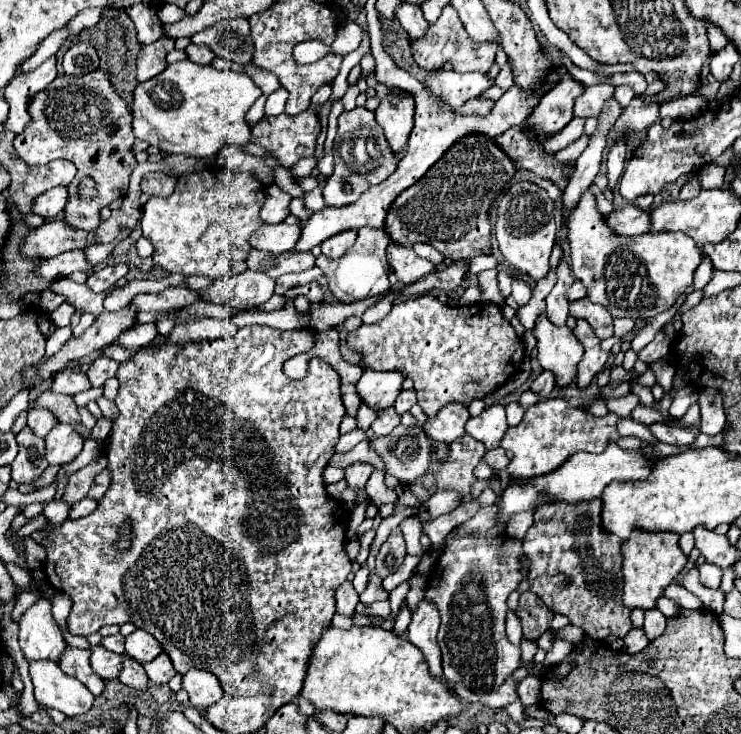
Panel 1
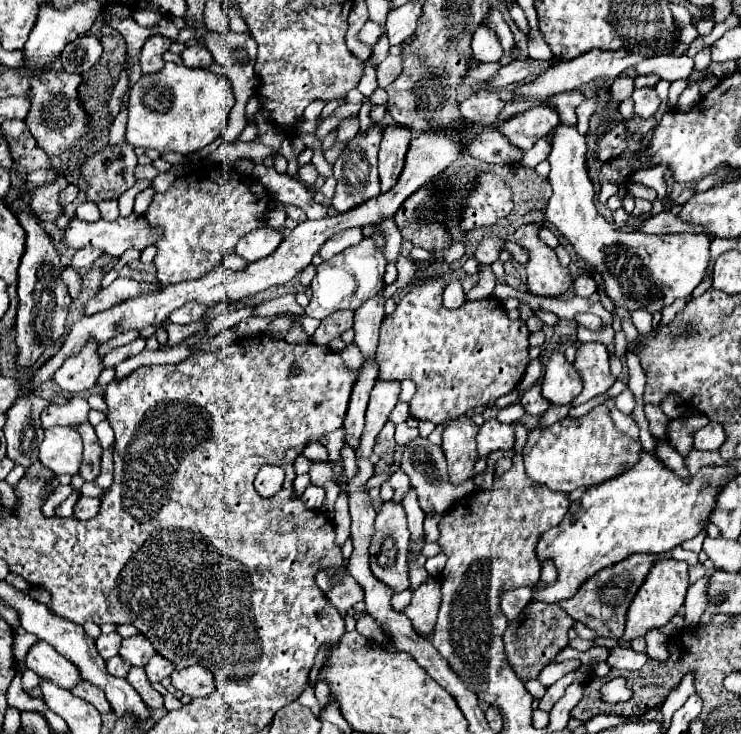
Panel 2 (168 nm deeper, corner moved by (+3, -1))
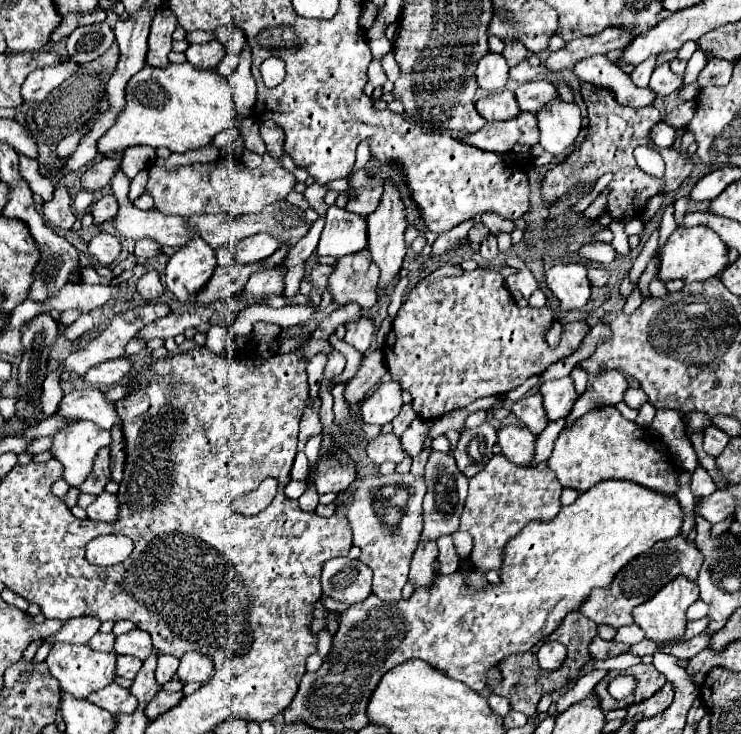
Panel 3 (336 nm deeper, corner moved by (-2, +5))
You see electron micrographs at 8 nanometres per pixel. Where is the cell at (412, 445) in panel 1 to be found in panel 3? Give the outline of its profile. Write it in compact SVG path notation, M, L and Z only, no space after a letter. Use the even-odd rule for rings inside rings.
M430 441L424 443L424 449L430 449L430 457L426 463L426 495L424 495L424 529L422 529L422 541L436 541L442 535L452 535L458 529L458 519L464 509L466 493L468 493L468 479L456 469L456 461L450 453L442 453L432 449Z

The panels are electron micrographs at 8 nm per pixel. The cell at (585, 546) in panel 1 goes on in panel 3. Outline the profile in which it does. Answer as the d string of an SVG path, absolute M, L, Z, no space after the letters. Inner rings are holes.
M678 535L668 541L658 541L648 553L642 553L640 557L632 559L620 573L612 579L612 585L608 589L592 589L590 597L580 605L580 613L584 613L588 619L596 623L604 623L612 629L618 629L622 625L634 623L632 619L632 609L656 593L662 585L666 585L670 579L684 575L690 581L696 581L698 571L704 563L704 555L700 553L698 547L690 545L684 535Z

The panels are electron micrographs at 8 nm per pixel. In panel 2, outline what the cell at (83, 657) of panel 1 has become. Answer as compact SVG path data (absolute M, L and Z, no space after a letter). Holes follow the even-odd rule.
M87 681L79 683L79 687L77 687L73 693L75 693L77 697L85 699L87 703L95 705L101 713L111 713L111 711L113 711L111 705L109 705L109 701L107 701L107 697L105 697L105 693L103 693L103 689L99 689L99 687L95 687L95 685L87 683Z

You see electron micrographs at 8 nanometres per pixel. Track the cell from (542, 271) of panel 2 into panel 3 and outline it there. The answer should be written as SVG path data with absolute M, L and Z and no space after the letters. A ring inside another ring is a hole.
M556 263L544 273L544 279L564 311L580 309L590 299L590 281L582 263Z

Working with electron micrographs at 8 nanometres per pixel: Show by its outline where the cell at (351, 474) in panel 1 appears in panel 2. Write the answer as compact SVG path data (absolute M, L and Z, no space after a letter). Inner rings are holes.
M387 381L375 383L375 387L371 391L367 415L365 415L363 447L359 447L359 451L355 451L355 455L367 455L367 457L371 455L373 445L375 445L375 437L379 435L379 431L387 423L393 407L399 401L399 391L401 391L399 383L387 383Z

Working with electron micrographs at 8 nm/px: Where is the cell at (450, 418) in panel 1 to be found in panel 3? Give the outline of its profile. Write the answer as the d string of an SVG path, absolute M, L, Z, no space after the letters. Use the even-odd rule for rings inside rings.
M482 423L474 429L460 433L460 441L454 449L458 469L466 477L474 477L492 459L492 447L496 443L496 429L490 423Z

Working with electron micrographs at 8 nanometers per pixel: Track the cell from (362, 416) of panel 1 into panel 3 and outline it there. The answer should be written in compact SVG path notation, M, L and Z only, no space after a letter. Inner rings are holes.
M291 480L286 486L286 495L288 498L298 500L298 498L304 493L306 489L306 483L300 480Z

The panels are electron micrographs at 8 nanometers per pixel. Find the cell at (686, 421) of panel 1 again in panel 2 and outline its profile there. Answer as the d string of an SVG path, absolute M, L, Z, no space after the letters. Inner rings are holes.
M693 413L687 419L673 419L669 423L669 435L671 435L671 443L675 445L675 449L679 451L679 455L687 457L689 451L693 449L693 433L701 427L705 427L709 423L709 419L705 415Z

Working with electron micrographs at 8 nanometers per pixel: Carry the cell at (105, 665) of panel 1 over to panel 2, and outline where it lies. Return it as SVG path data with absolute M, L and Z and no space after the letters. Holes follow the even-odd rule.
M115 655L115 657L111 657L111 659L107 661L107 671L109 671L111 675L115 675L115 677L125 679L127 673L129 673L129 669L131 669L131 665L129 665L125 659L121 659L119 655Z

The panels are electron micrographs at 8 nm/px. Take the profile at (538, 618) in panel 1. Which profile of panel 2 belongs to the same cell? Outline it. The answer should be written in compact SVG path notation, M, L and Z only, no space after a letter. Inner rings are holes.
M529 603L525 607L523 615L519 615L519 619L515 619L503 633L505 657L507 657L509 665L513 667L515 675L523 683L529 679L537 679L541 669L545 665L549 665L561 649L565 649L569 645L567 633L571 627L573 627L573 619L559 605L543 607L543 603ZM511 629L515 633L515 641L511 641Z

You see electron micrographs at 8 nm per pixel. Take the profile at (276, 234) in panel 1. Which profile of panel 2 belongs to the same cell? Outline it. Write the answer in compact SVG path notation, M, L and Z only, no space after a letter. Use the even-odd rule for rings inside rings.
M259 227L251 233L247 233L235 247L235 253L239 257L243 257L245 261L253 263L253 261L259 261L267 255L271 255L277 245L281 243L281 235L279 231L273 231L271 227Z

